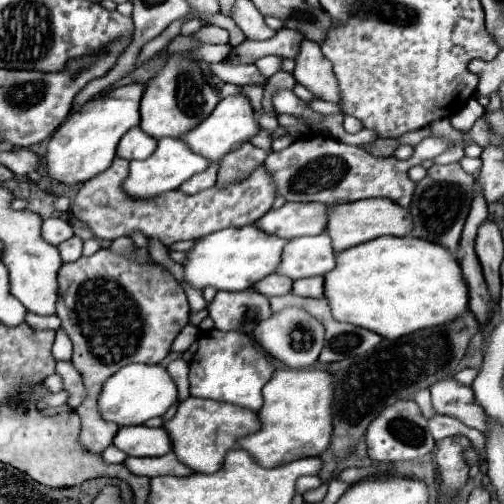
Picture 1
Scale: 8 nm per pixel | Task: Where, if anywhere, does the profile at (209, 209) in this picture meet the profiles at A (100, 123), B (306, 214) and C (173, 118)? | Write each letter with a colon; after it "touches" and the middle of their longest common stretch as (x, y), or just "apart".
A: touches (101, 171)
B: touches (263, 215)
C: apart

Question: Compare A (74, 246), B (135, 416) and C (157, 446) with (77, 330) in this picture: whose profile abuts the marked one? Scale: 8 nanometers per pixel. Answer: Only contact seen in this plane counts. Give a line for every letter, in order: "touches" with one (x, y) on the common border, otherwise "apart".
A: touches (72, 261)
B: touches (107, 379)
C: touches (115, 435)

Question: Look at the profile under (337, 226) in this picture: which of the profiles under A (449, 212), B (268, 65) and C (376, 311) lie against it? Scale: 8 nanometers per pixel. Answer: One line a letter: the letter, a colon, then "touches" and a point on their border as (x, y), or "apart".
A: touches (411, 221)
B: apart
C: touches (372, 240)

